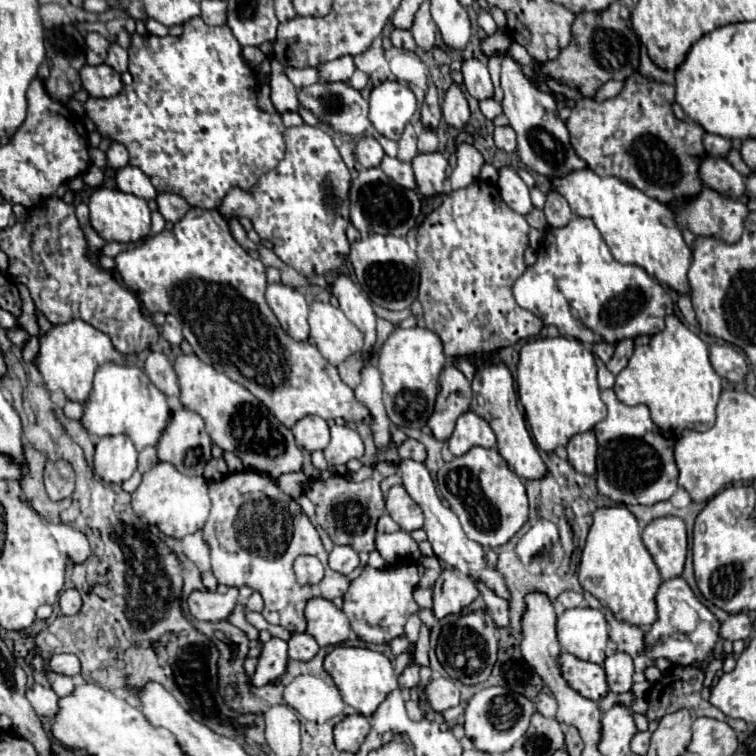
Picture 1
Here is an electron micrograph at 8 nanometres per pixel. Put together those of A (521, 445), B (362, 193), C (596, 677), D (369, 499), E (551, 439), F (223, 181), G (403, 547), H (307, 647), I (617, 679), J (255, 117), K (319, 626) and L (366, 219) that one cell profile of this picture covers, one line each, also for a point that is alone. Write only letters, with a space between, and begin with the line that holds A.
A
B L
C
D
E
F J
G
H
I
K

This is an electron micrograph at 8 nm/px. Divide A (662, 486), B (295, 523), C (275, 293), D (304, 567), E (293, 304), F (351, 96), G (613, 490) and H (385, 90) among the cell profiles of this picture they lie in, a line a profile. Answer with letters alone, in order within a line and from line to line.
A G
B
C E
D
F
H

